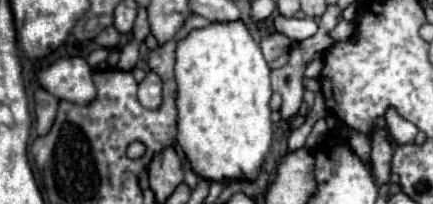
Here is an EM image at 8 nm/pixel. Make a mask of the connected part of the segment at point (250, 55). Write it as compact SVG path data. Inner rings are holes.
M241 21L233 23L211 23L205 29L191 31L177 45L177 109L179 109L179 133L177 147L183 151L185 159L197 177L209 181L255 181L265 155L271 149L273 123L271 123L271 85L269 85L269 65L265 63L257 41L251 37L249 29Z

